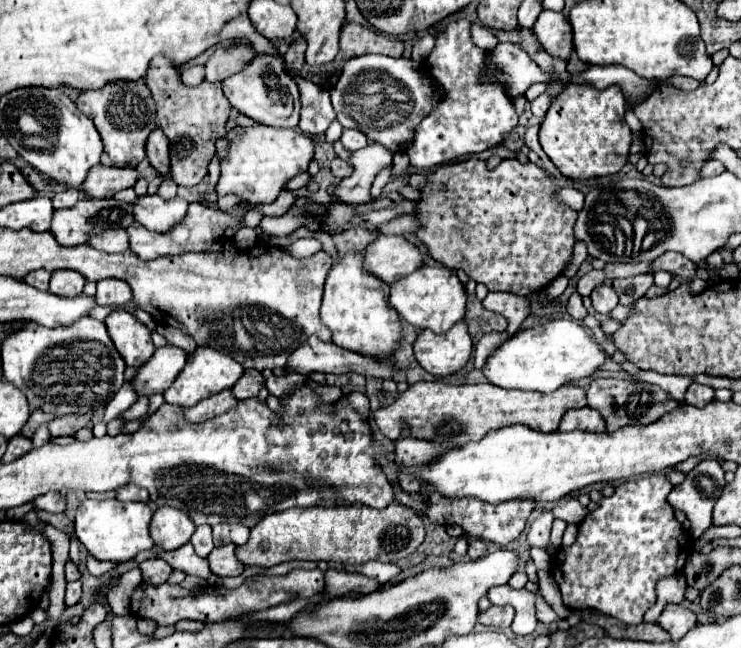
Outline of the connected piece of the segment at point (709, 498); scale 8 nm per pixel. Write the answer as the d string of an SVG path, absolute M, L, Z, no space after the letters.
M701 461L687 479L673 487L667 501L673 509L679 509L689 519L689 531L699 537L711 525L711 511L725 487L725 477L719 461Z

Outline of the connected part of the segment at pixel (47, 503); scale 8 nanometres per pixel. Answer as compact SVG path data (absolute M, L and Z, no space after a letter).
M49 491L45 495L39 495L33 499L35 509L43 509L49 513L63 513L65 511L65 501L61 501L61 495L55 491Z

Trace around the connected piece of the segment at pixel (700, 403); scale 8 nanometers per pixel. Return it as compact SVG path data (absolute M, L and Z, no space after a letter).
M691 383L687 393L685 393L685 403L687 405L695 405L695 407L705 407L707 403L713 401L713 395L715 395L715 391L711 387Z

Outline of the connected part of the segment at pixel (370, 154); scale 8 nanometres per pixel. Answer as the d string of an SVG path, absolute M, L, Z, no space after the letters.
M340 141L334 143L337 157L349 161L354 167L353 174L340 181L336 191L331 195L332 201L343 203L369 203L369 187L372 186L377 173L393 163L393 151L385 149L379 143L371 143L361 151L341 151Z

